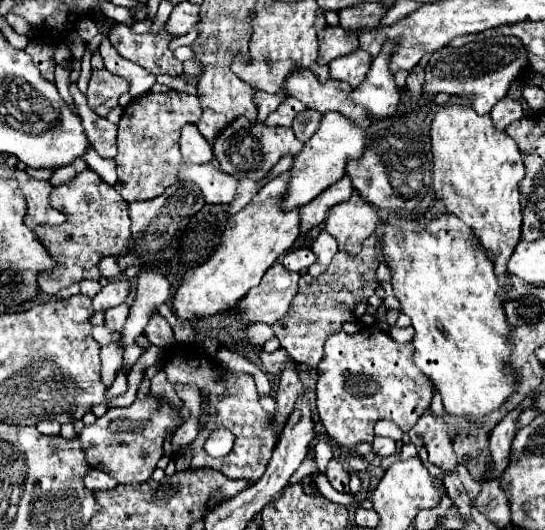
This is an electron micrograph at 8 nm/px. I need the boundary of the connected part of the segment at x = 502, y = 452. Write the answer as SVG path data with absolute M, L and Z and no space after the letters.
M515 408L511 410L493 430L491 430L491 438L489 438L489 446L491 446L491 454L495 460L495 468L491 472L491 478L501 478L501 474L505 472L507 464L509 464L509 452L511 452L511 442L517 434L517 420L519 414L523 412L523 408Z

